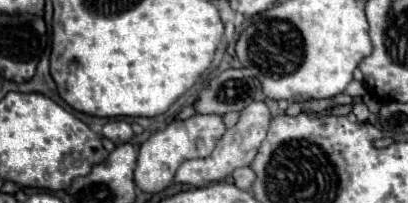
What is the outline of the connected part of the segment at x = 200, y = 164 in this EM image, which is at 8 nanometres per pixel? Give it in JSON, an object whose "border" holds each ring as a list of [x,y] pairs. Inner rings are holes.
{"border":[[[253,101],[251,105],[247,105],[247,109],[241,111],[241,117],[239,117],[237,125],[225,131],[225,135],[221,137],[221,141],[217,143],[217,147],[213,149],[213,153],[209,157],[205,157],[205,159],[185,161],[177,169],[175,181],[177,183],[185,183],[185,185],[193,185],[193,187],[205,187],[209,183],[223,181],[225,177],[229,177],[233,173],[233,169],[249,165],[253,161],[253,157],[255,157],[255,153],[257,153],[263,137],[267,135],[269,121],[271,121],[271,113],[269,113],[267,105],[261,103],[261,101]]]}

